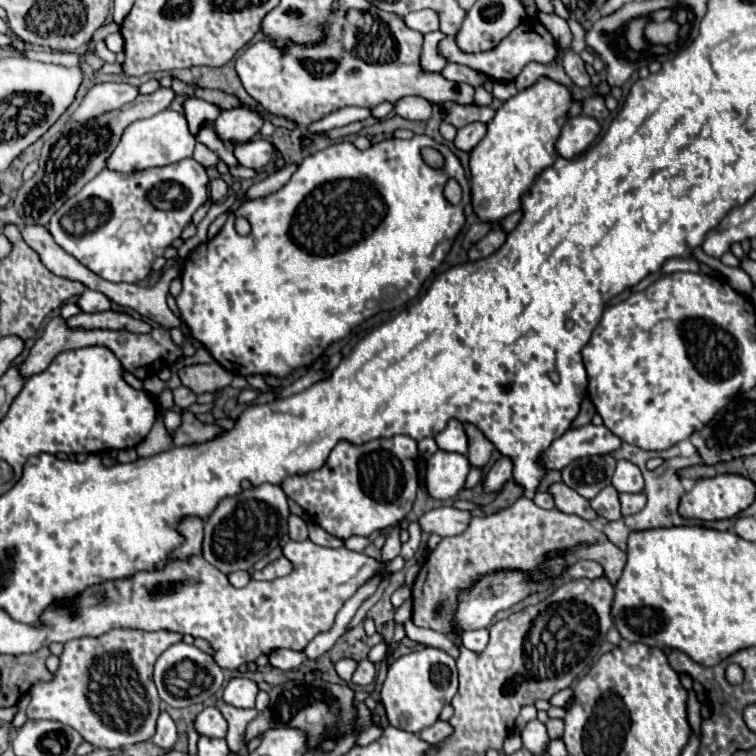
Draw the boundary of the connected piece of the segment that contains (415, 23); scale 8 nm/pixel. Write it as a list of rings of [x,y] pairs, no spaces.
[[[424,8],[424,10],[418,10],[418,12],[410,12],[406,18],[406,24],[422,34],[426,32],[434,32],[440,28],[440,14],[438,12],[432,12],[430,8]]]

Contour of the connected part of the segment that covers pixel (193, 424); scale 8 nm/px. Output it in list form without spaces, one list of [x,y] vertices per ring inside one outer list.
[[[182,412],[182,426],[174,432],[174,444],[176,446],[194,446],[204,444],[208,440],[214,440],[216,436],[224,434],[226,430],[216,424],[202,424],[198,418],[194,418],[190,412]]]

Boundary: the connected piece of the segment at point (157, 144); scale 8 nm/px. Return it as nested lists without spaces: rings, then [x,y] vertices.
[[[164,110],[164,112],[158,112],[156,116],[138,120],[124,130],[116,150],[108,158],[108,168],[116,172],[134,172],[134,170],[144,170],[152,166],[174,164],[184,158],[190,158],[194,152],[194,144],[196,144],[196,138],[188,130],[186,116],[182,112]]]

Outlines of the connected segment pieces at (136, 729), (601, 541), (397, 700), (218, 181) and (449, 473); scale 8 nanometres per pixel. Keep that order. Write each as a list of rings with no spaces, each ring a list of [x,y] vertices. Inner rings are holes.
[[[114,628],[104,636],[82,636],[68,640],[64,652],[60,654],[60,668],[52,674],[52,680],[34,684],[30,688],[30,704],[26,708],[28,718],[56,720],[66,726],[72,726],[80,732],[84,742],[94,748],[126,748],[154,736],[156,720],[160,714],[160,696],[152,682],[152,668],[156,658],[172,644],[180,642],[182,634],[178,632],[144,632],[134,628]]]
[[[520,498],[498,514],[484,518],[474,516],[464,534],[442,538],[442,542],[422,564],[412,584],[412,622],[444,636],[460,636],[462,632],[452,632],[452,608],[456,608],[460,588],[468,588],[476,576],[496,572],[496,568],[536,568],[536,564],[540,564],[548,552],[560,552],[560,548],[568,552],[568,566],[584,558],[600,562],[612,584],[616,584],[626,564],[626,552],[616,548],[604,536],[604,532],[596,530],[588,520],[574,514],[564,514],[556,508],[544,510],[530,498]]]
[[[426,646],[422,650],[412,650],[410,654],[390,664],[388,676],[380,690],[380,698],[392,726],[418,734],[422,728],[428,728],[438,720],[440,710],[446,704],[450,704],[456,692],[458,692],[456,660],[442,650]]]
[[[214,178],[210,182],[210,194],[212,194],[212,200],[222,200],[226,198],[226,192],[228,192],[228,186],[222,178]]]
[[[438,450],[428,460],[428,472],[426,472],[428,494],[436,500],[456,498],[456,494],[464,488],[470,468],[472,466],[464,454],[450,454]]]

